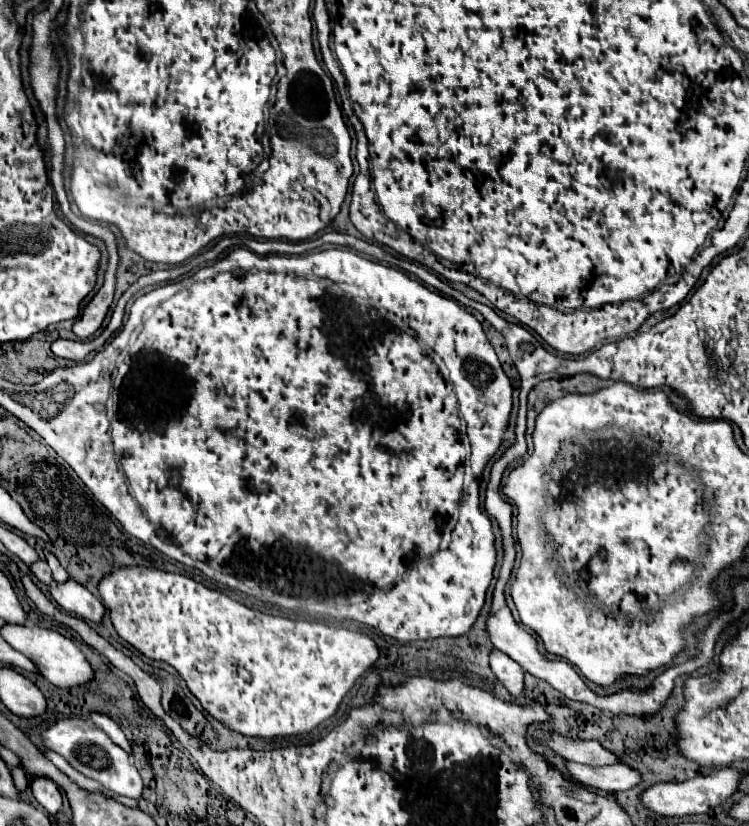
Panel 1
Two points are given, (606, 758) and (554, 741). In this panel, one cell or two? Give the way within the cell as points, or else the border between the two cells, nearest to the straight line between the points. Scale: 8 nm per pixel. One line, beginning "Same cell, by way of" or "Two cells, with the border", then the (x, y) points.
Same cell, by way of (580, 753)

